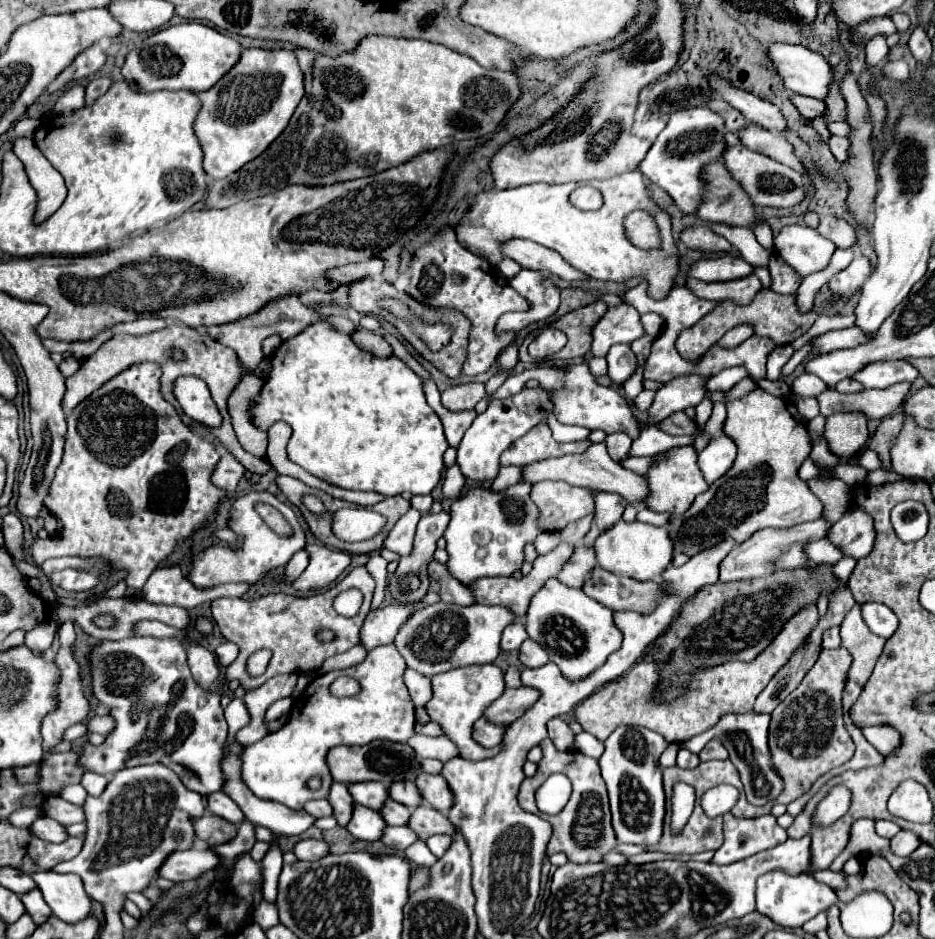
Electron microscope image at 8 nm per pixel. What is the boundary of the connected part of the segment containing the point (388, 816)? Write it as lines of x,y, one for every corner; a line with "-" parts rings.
389,801
385,807
383,807
383,811
381,811
381,815
383,815
383,819
389,823
389,825
397,825
397,827
401,827
401,825
407,825
407,821
409,821
409,815
411,811
405,807
405,805
401,805
401,803
397,803
397,801

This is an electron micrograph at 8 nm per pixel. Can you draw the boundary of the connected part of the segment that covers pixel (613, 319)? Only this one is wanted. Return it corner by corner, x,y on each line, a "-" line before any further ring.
621,303
613,309
607,309
599,325
595,325
591,353
595,357
605,357
611,345
617,345
617,343
629,345
643,335
645,335
645,329
639,321
639,313
635,311
635,307

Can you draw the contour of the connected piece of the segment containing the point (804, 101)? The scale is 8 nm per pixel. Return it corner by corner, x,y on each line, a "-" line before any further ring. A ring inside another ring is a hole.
791,95
793,105
801,111
801,115
805,119
815,119
815,117
823,117
827,107
823,101
815,101
813,97
799,97
799,95

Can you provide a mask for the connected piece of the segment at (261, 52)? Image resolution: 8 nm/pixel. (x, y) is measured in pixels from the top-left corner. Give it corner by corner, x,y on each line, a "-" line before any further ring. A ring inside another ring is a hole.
245,49
239,63
213,89
199,93
203,103
195,135
205,153
205,173
223,179
259,157
287,127
305,95
303,71
289,49

